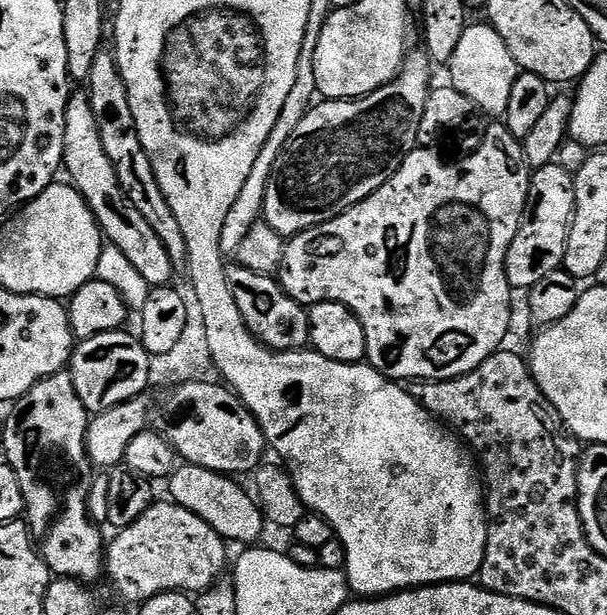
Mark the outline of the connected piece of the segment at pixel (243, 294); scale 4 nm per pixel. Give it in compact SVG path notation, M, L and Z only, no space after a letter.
M233 264L227 269L227 280L247 328L263 345L271 350L303 350L310 345L308 309L291 300L276 277Z

